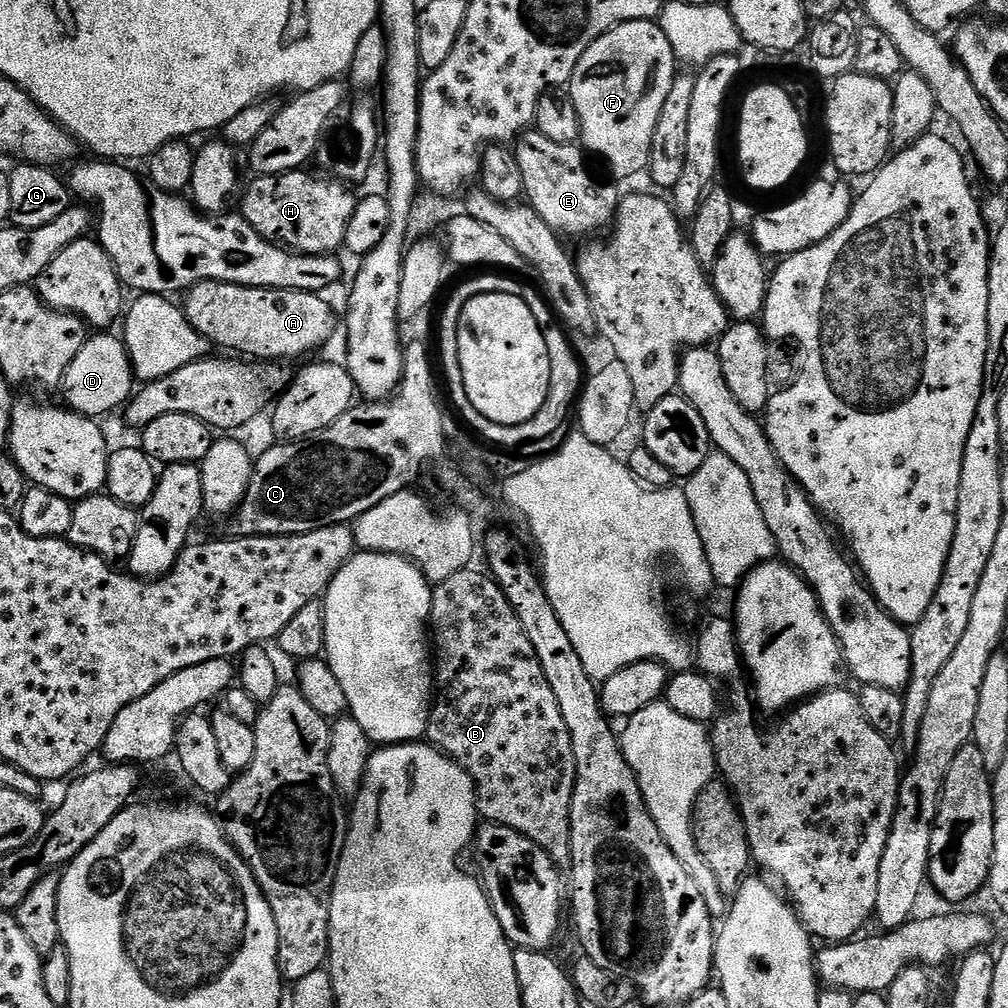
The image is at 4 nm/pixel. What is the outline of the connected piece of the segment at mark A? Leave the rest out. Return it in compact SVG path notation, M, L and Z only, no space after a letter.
M207 280L187 289L182 301L184 317L208 339L209 345L229 348L244 358L256 362L272 362L268 360L292 360L295 356L304 356L315 348L320 348L336 332L336 312L323 299L323 295L315 292L303 292L293 288L251 288L227 284L217 280Z

